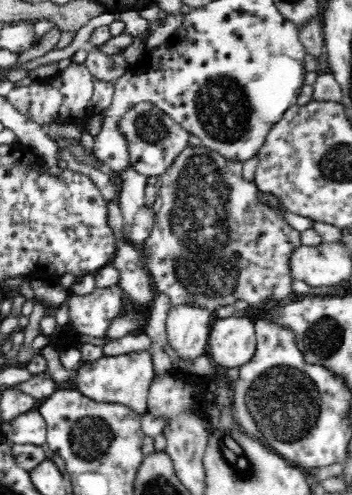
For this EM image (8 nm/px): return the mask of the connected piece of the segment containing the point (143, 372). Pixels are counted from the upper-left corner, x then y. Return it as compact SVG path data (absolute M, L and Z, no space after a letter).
M136 350L120 356L100 358L79 372L75 388L92 400L121 401L136 412L144 414L147 412L149 390L155 379L153 366L156 360L150 350Z

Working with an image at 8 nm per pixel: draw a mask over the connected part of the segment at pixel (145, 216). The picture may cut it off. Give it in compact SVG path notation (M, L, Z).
M130 166L118 170L118 174L121 184L115 201L123 219L123 235L139 246L150 235L155 222L153 212L147 208L144 199L148 185L146 176Z

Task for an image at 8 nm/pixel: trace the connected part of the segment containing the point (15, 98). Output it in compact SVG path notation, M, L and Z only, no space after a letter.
M72 62L62 72L46 80L32 80L24 86L14 86L6 96L10 106L18 113L26 116L32 123L40 128L46 128L49 124L74 124L80 127L94 113L92 104L93 84L91 72L85 64Z

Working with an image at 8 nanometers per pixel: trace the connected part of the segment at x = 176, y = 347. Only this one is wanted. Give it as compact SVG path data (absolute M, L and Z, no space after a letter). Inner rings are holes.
M186 305L173 308L166 317L167 342L180 360L196 360L207 355L214 313Z

